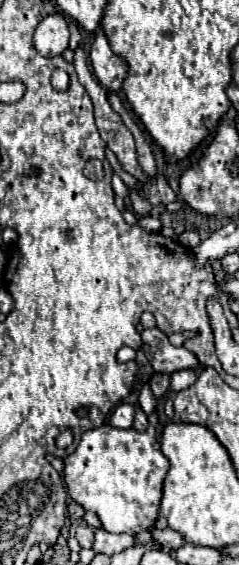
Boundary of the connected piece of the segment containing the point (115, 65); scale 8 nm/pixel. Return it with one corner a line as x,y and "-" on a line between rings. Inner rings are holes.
104,32
96,34
96,40
90,50
90,62
92,62
92,70
98,78
98,82
104,88
108,88
110,92
120,92
120,88
126,80
126,74
128,74
128,66
122,56
114,54
110,50
110,44
108,44

